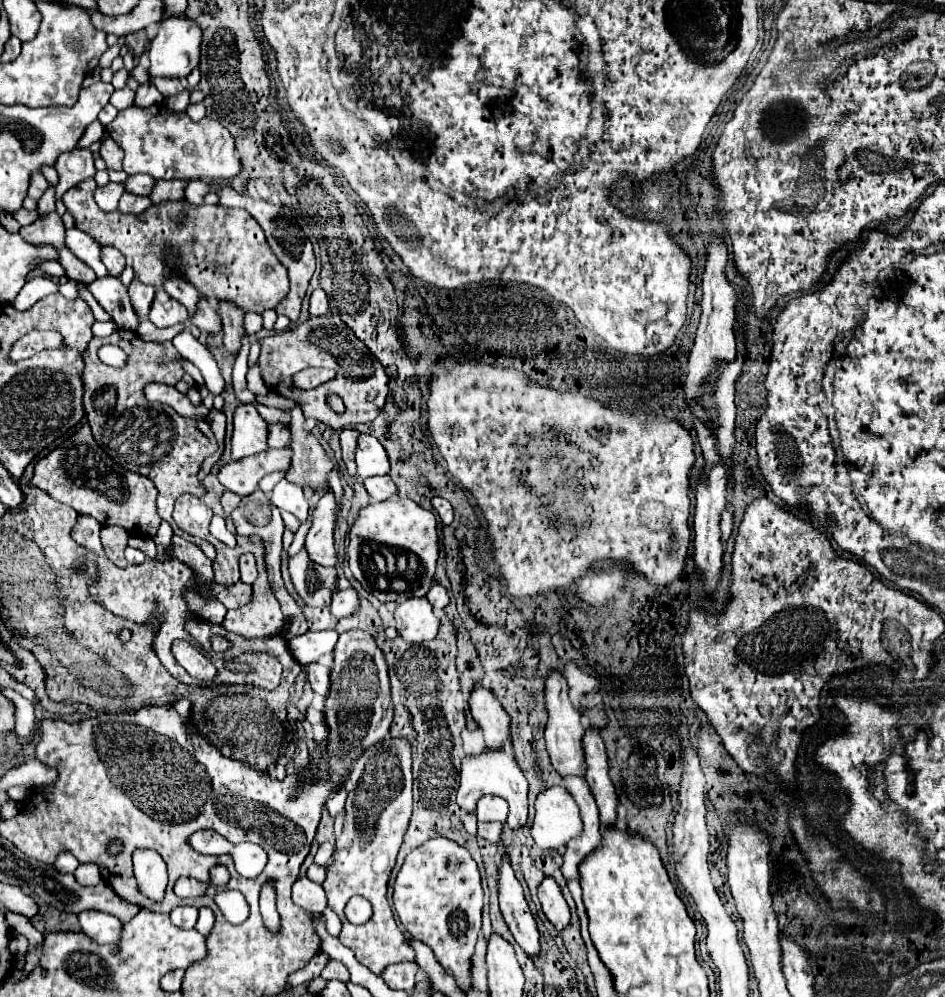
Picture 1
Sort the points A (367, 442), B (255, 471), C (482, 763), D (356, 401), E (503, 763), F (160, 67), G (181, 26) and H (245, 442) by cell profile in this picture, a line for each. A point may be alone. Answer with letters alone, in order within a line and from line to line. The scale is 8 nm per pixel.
A
B
C E
D
F G
H

